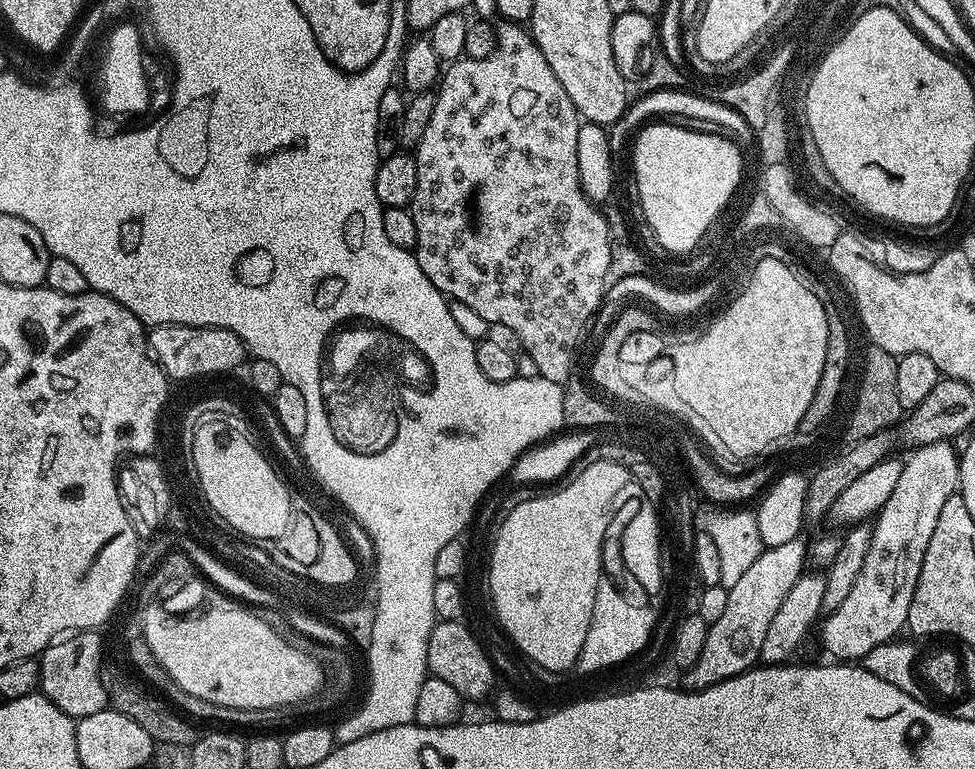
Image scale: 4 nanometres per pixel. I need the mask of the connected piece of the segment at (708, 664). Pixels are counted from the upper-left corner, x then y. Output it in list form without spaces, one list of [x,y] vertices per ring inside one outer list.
[[[797,538],[773,548],[765,547],[760,556],[754,558],[754,563],[746,569],[746,574],[742,574],[742,578],[738,578],[737,584],[728,589],[723,614],[718,617],[718,622],[708,625],[706,642],[702,647],[701,654],[698,655],[696,664],[683,673],[685,689],[703,690],[757,667],[762,642],[770,630],[770,621],[774,619],[775,612],[782,606],[782,602],[786,599],[789,590],[793,588],[794,582],[798,582],[798,578],[806,571],[806,544],[803,544],[802,541],[803,539]]]

